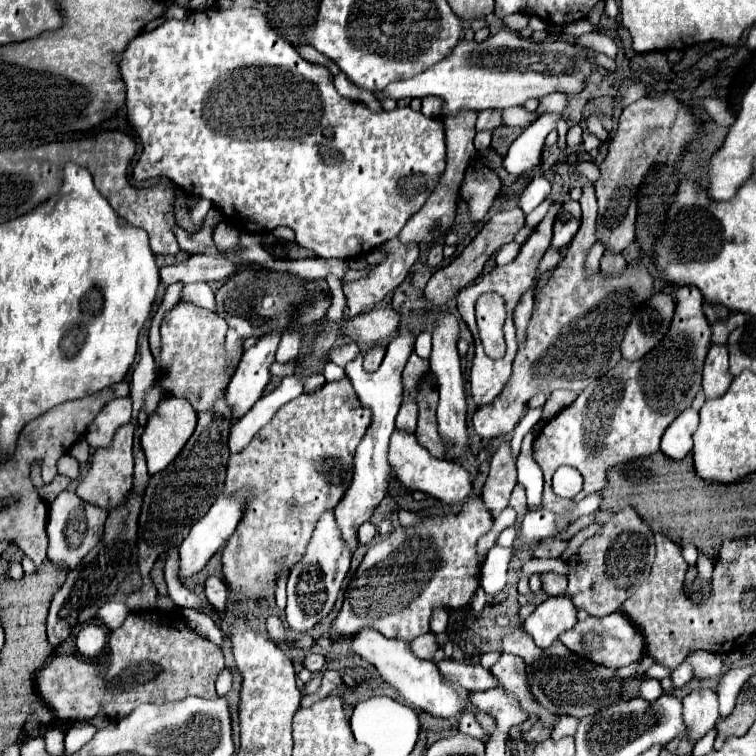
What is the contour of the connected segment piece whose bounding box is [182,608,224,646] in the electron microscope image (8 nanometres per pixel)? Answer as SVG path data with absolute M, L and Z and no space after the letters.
M184 608L182 610L182 616L186 620L186 626L192 628L196 634L208 638L210 642L222 646L224 644L224 634L222 630L214 624L214 620L208 616L208 614L202 614L198 610L190 610L190 608Z

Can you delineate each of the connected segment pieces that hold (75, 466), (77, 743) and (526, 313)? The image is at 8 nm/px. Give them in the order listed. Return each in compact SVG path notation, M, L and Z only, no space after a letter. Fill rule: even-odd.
M66 454L66 456L58 462L58 472L70 476L72 480L76 480L76 478L80 476L80 464L78 464L74 458L70 458L70 456Z
M92 724L72 726L66 732L66 754L74 754L76 750L80 750L86 742L92 740L94 734L96 734L96 726L92 726Z
M528 290L514 312L514 324L518 328L518 342L524 342L526 326L528 326L530 314L532 314L532 306L534 306L534 290Z

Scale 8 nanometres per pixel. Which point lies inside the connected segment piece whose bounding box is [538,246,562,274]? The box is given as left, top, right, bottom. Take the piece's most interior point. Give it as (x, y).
(552, 257)

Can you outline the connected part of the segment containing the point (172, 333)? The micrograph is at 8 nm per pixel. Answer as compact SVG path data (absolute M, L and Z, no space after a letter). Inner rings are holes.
M180 302L162 320L160 344L160 386L172 396L186 398L196 412L212 410L214 402L222 396L230 376L226 374L226 322L196 304Z

